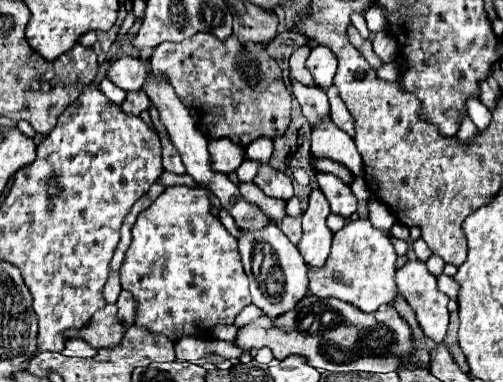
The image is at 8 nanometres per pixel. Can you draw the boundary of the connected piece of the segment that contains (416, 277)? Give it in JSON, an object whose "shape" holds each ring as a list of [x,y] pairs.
{"shape":[[[406,262],[396,272],[398,292],[414,308],[420,328],[434,342],[442,342],[448,328],[448,302],[450,298],[436,288],[436,276],[432,276],[424,262]]]}

